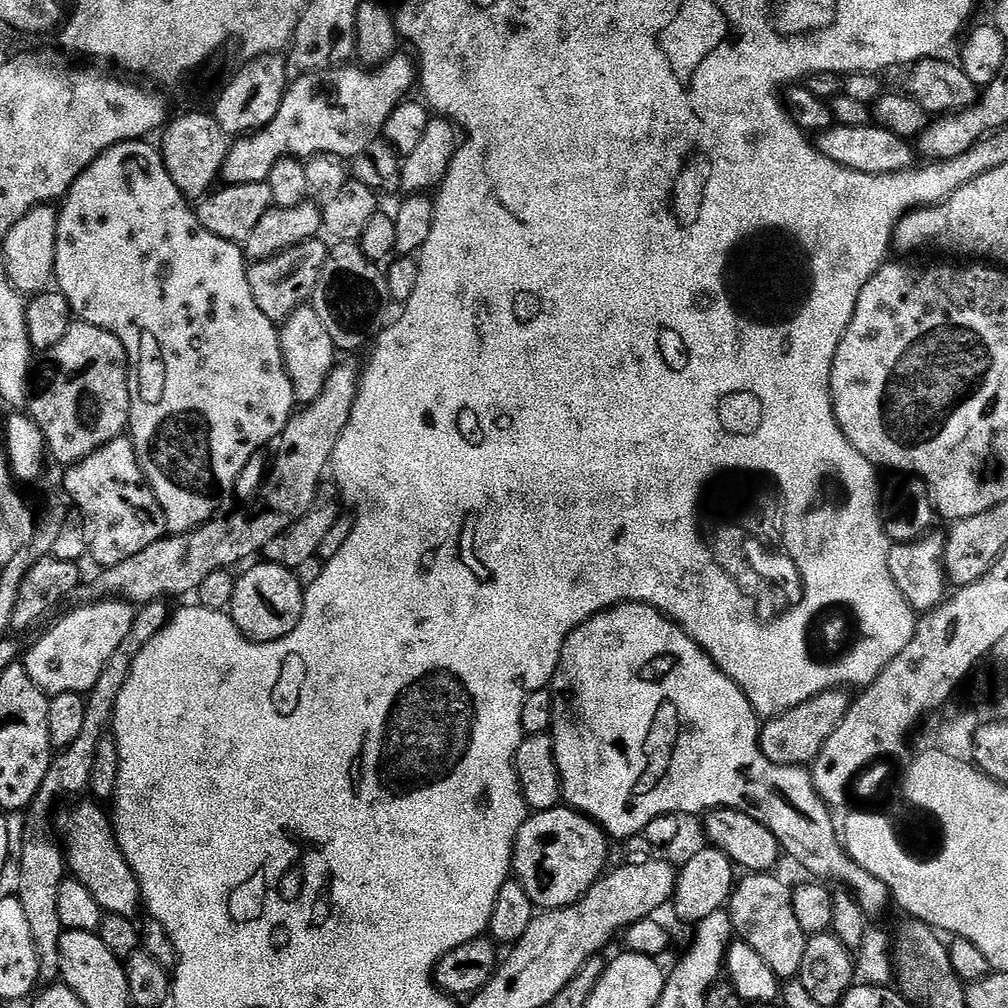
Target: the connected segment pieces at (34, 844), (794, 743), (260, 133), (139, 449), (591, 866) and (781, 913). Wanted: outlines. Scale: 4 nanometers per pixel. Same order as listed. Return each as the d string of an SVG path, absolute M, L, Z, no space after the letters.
M155 600L136 608L136 617L130 626L130 634L122 638L118 650L114 650L110 662L106 662L106 670L102 670L98 682L94 682L94 686L86 694L86 718L82 722L82 734L78 734L78 738L70 742L68 748L59 749L53 755L50 770L46 770L46 778L42 778L38 794L26 809L28 828L36 833L26 837L24 845L20 848L18 895L22 902L22 910L26 910L26 919L30 922L30 934L40 956L40 979L44 982L60 980L60 933L65 929L58 918L58 890L60 883L66 878L66 857L63 847L55 835L47 836L44 831L50 828L52 807L55 806L56 800L62 799L63 796L79 797L81 795L79 792L83 793L87 789L90 770L94 770L94 762L98 758L98 746L104 741L116 715L118 694L122 694L126 678L132 676L134 662L140 659L146 642L150 642L150 638L158 635L168 624L170 608L166 605L164 600Z
M828 688L790 711L771 717L760 730L760 749L766 758L775 764L811 765L822 746L826 746L830 734L834 734L842 718L846 718L850 705L850 696L846 693L844 688Z
M398 51L375 70L341 66L297 75L288 85L282 106L278 114L274 114L274 122L239 137L229 147L222 173L223 183L265 183L270 170L274 170L274 162L284 156L355 158L364 155L370 142L381 139L386 118L394 114L397 106L411 93L408 91L417 87L417 61L404 52Z
M147 139L128 140L106 150L85 172L72 183L66 199L59 205L58 242L56 243L55 283L59 291L72 304L73 313L83 323L93 324L113 332L122 342L128 355L128 385L132 395L132 413L128 416L130 439L140 459L140 468L148 484L156 491L160 509L164 511L164 522L169 533L191 532L192 529L213 519L220 503L231 494L240 480L240 475L248 468L248 463L259 454L260 448L271 445L288 425L297 407L292 383L282 358L280 333L277 325L254 302L254 294L248 281L249 265L244 249L239 244L210 234L196 217L193 205L174 186L164 165L164 158L155 143Z
M561 806L529 815L516 835L516 850L512 854L515 879L519 880L530 894L537 909L568 908L581 900L590 890L590 886L594 886L594 882L599 880L609 867L608 843L610 843L608 833L591 816L586 816L574 808Z
M748 874L745 877L737 883L730 901L735 935L752 947L781 981L787 982L791 976L792 979L799 977L808 936L794 914L793 889L776 874Z

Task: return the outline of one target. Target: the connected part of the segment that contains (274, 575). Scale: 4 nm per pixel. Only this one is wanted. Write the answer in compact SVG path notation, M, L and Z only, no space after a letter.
M256 563L251 565L253 568L249 572L239 573L230 615L240 627L242 635L261 644L274 642L298 626L304 609L305 589L293 569L285 568L282 564Z

